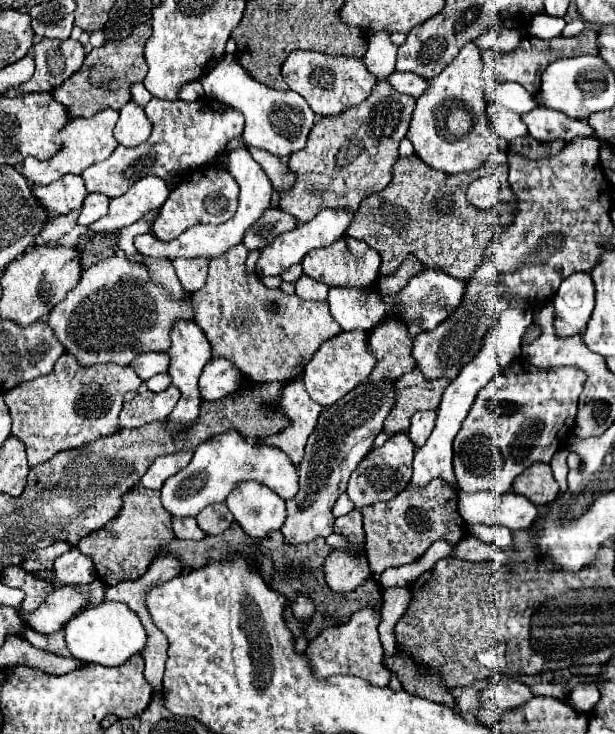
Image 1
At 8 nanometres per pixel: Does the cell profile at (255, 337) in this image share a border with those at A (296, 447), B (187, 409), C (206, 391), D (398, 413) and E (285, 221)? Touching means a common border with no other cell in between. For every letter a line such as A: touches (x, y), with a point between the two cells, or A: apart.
A: touches (293, 379)
B: touches (205, 336)
C: touches (233, 364)
D: apart
E: touches (244, 246)

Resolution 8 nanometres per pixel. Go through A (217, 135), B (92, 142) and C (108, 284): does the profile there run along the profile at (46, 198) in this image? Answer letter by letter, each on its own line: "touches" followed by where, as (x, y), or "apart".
A: touches (84, 184)
B: touches (55, 180)
C: apart

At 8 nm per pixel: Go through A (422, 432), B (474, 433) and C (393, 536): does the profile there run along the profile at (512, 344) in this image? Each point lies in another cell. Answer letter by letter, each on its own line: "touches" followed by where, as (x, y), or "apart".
A: touches (431, 431)
B: touches (465, 418)
C: touches (434, 478)

